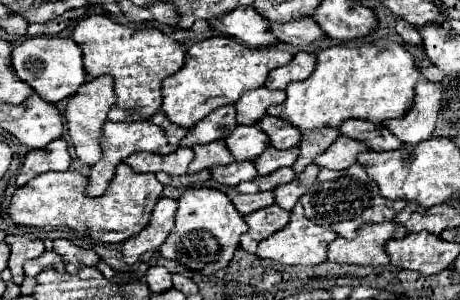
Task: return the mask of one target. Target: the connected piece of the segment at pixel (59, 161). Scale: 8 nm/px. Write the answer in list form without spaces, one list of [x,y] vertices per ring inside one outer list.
[[[58,138],[54,142],[50,142],[46,148],[42,150],[32,150],[26,154],[22,170],[16,178],[18,186],[24,186],[28,180],[32,180],[38,174],[44,172],[64,172],[70,166],[70,154],[68,154],[68,144],[66,140]]]

